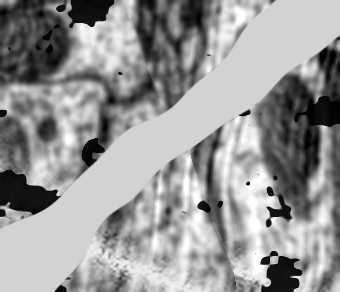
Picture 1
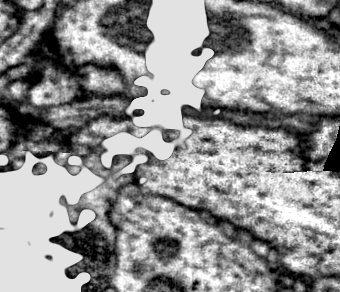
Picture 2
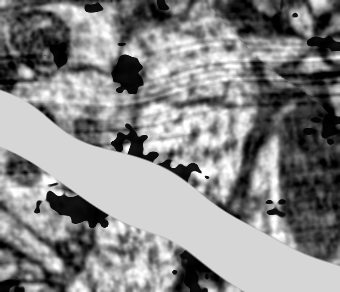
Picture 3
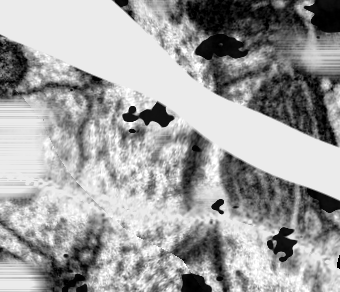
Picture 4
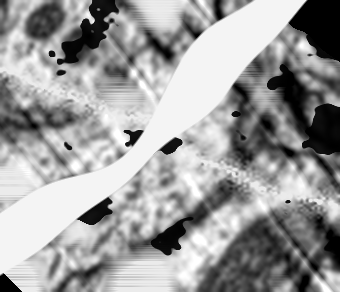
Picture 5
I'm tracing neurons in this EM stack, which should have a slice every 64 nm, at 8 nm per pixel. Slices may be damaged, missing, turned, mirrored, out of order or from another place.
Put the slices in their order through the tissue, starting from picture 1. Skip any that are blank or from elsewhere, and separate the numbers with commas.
1, 2, 5, 4, 3

